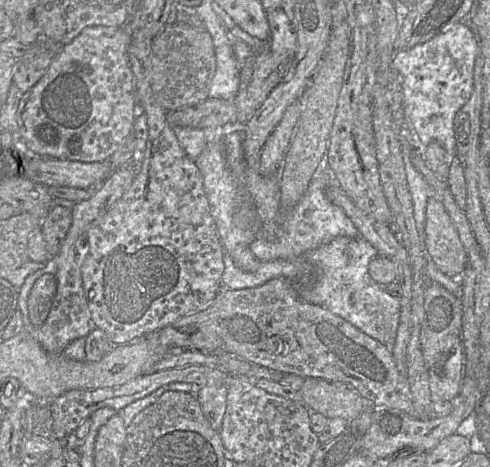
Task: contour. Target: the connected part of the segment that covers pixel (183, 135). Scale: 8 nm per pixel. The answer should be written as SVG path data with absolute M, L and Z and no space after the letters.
M226 124L214 129L196 129L189 127L173 127L180 146L191 159L195 160L210 141L224 141L232 132L243 132L239 125Z

